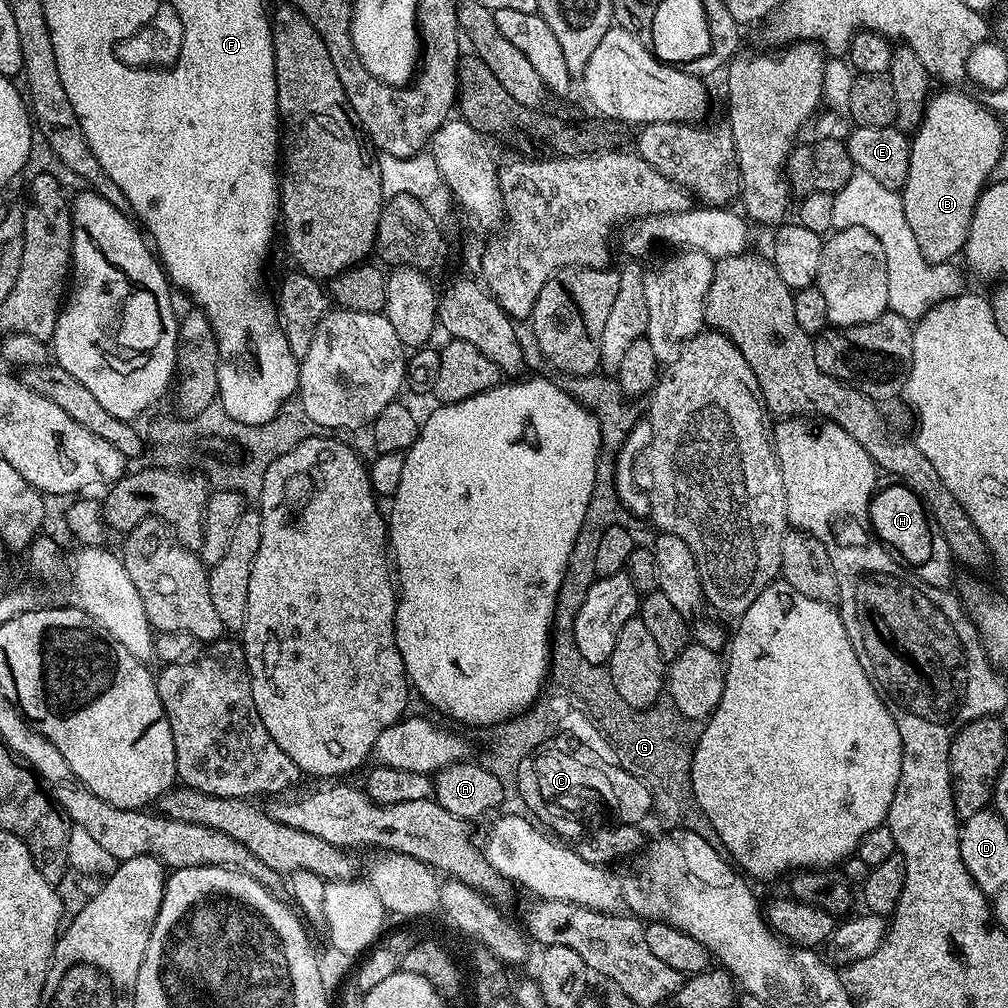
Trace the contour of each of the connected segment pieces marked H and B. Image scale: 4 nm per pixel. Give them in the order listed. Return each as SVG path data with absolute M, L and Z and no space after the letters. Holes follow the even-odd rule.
M888 482L885 486L877 487L872 494L868 517L872 523L872 531L877 540L888 549L888 553L903 564L913 576L935 588L951 589L954 560L946 560L946 556L930 556L930 534L926 528L928 507L920 495L912 488L899 482ZM904 556L904 558L899 558Z
M964 90L937 91L924 106L924 116L915 125L910 136L908 157L910 170L902 189L902 206L906 210L906 222L918 240L918 246L925 258L940 266L943 260L952 262L963 253L964 243L970 230L976 200L989 181L988 175L1000 167L1000 156L1006 147L1001 117L979 103L975 95L960 92Z

